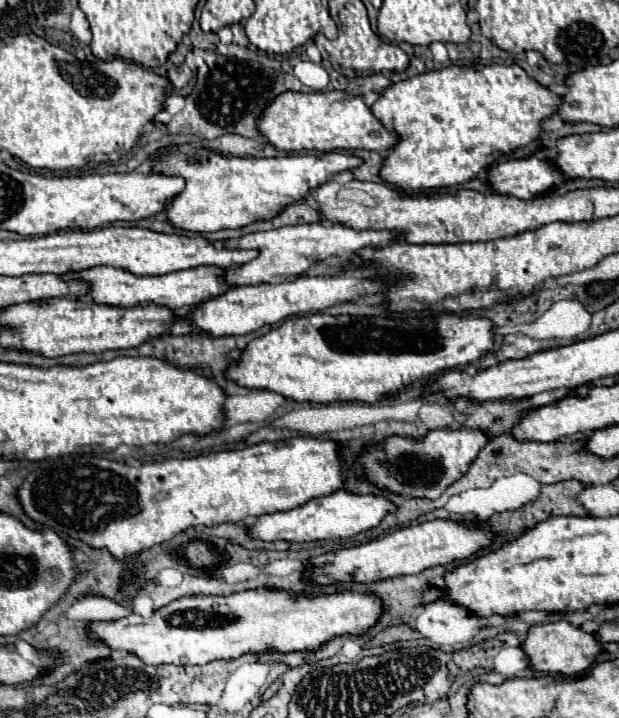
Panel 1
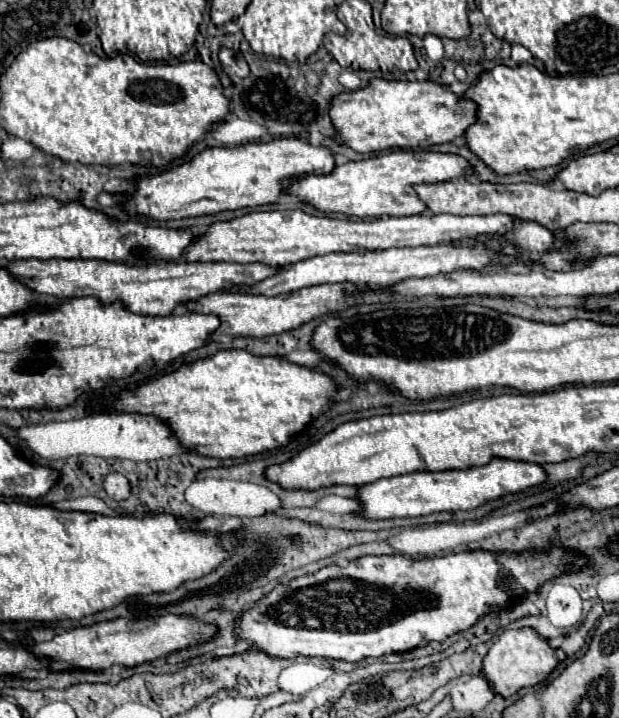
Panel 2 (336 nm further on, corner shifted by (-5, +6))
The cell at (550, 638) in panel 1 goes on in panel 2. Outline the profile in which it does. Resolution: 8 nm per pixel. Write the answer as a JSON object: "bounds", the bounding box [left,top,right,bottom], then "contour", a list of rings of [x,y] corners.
{"bounds":[481,628,559,698],"contour":[[[519,628],[505,630],[499,636],[499,640],[489,648],[487,656],[483,658],[481,672],[489,686],[495,690],[495,694],[509,698],[525,686],[535,686],[543,682],[557,664],[559,660],[555,658],[555,650],[547,644],[547,640],[543,640],[533,628]]]}

